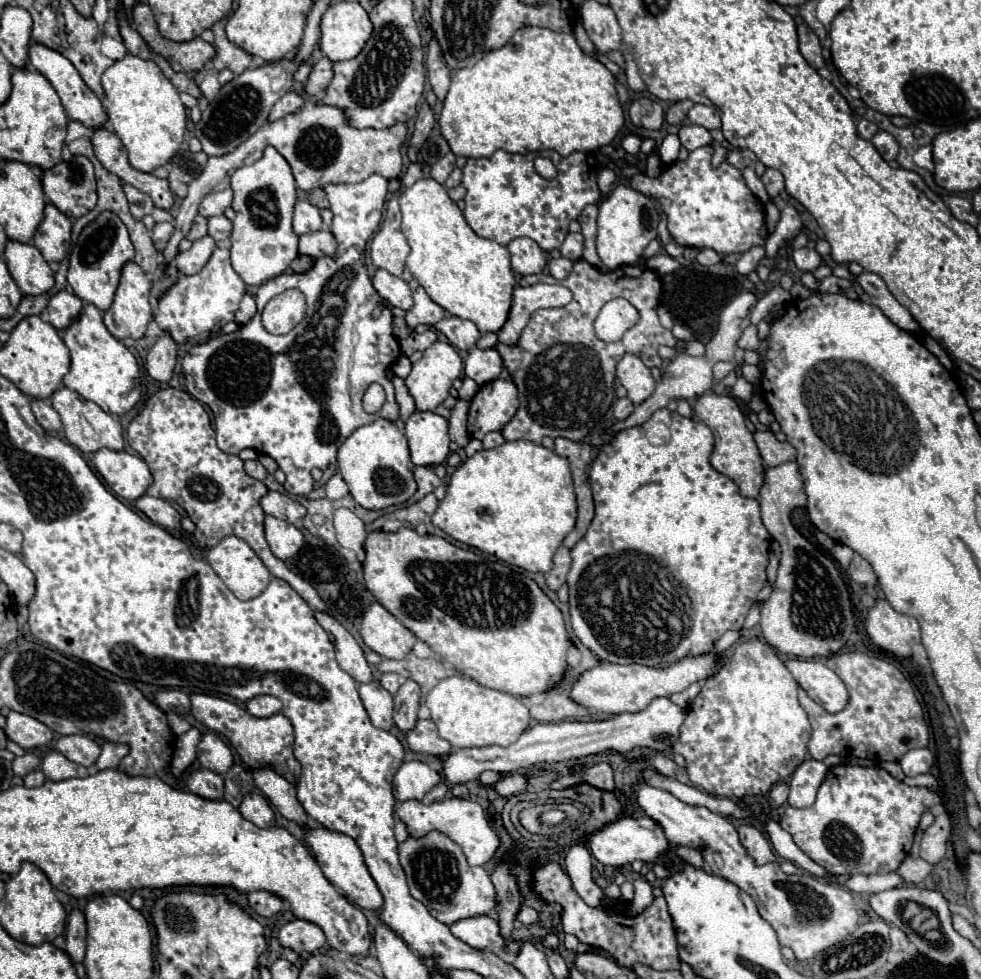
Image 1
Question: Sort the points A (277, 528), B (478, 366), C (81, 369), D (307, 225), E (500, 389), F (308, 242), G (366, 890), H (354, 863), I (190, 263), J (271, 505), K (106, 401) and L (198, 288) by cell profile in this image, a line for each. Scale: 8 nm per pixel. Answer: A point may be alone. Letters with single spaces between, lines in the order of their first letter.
A
B
C K
D
E
F
G H
I
J
L

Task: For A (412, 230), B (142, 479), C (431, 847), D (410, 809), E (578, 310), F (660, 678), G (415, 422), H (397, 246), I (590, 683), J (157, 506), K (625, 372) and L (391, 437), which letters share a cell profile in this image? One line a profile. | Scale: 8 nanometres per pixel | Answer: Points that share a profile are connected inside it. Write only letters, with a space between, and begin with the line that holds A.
A
B
C
D
E
F I
G
H
J
K
L

